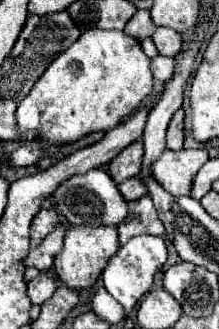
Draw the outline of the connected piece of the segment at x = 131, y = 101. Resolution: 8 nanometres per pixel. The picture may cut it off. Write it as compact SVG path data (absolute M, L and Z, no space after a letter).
M87 29L45 69L45 75L37 79L17 107L19 137L33 133L43 143L65 145L89 133L105 133L117 127L151 95L153 73L149 63L139 41L123 31Z

